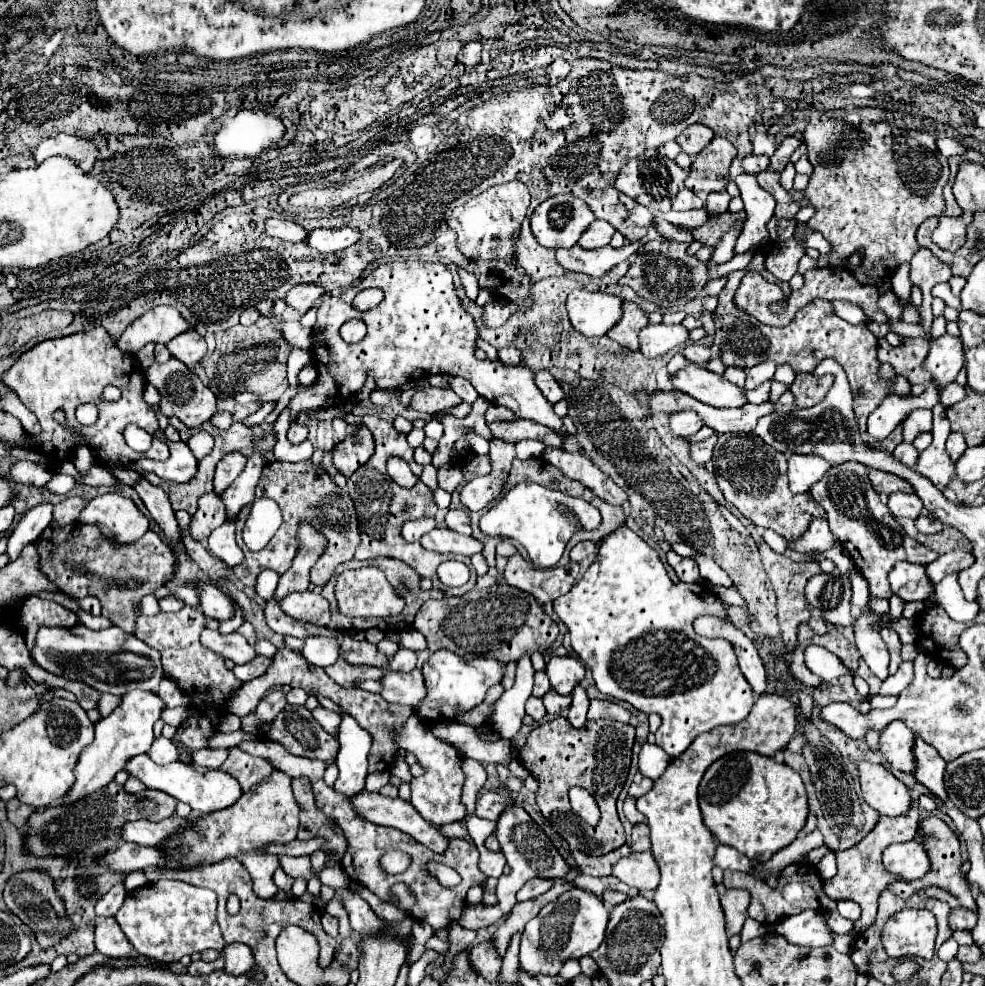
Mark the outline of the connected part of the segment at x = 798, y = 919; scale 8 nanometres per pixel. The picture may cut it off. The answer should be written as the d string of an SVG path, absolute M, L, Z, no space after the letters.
M812 909L782 919L772 927L772 931L782 935L786 941L802 947L826 947L834 943L834 933L828 927L824 915Z

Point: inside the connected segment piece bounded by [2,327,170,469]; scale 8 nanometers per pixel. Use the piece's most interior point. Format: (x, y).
(63, 373)

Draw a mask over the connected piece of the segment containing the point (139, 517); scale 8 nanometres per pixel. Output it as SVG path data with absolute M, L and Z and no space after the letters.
M118 493L92 499L78 521L98 525L106 537L118 543L132 543L150 529L150 521L140 513L134 501Z

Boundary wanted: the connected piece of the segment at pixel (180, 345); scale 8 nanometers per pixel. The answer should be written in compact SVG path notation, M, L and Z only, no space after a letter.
M184 331L182 335L176 335L172 341L166 343L172 357L182 361L184 365L196 365L206 355L206 341L194 331Z

